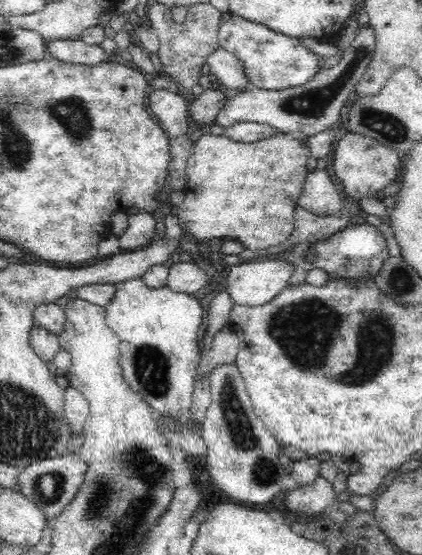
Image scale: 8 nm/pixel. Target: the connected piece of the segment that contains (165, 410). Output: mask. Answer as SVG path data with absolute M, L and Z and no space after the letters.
M142 277L116 283L117 289L109 303L104 304L106 324L119 339L120 367L122 377L130 389L150 405L160 417L172 417L180 425L188 425L192 410L193 384L197 366L201 359L200 341L202 326L206 323L204 301L192 295L172 290L168 285L159 289L149 289Z

